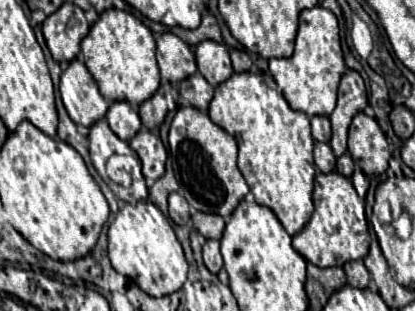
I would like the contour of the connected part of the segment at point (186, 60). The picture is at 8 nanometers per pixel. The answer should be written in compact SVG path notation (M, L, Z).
M174 33L160 35L156 45L158 45L156 59L158 59L162 79L170 83L178 83L196 71L194 51Z

